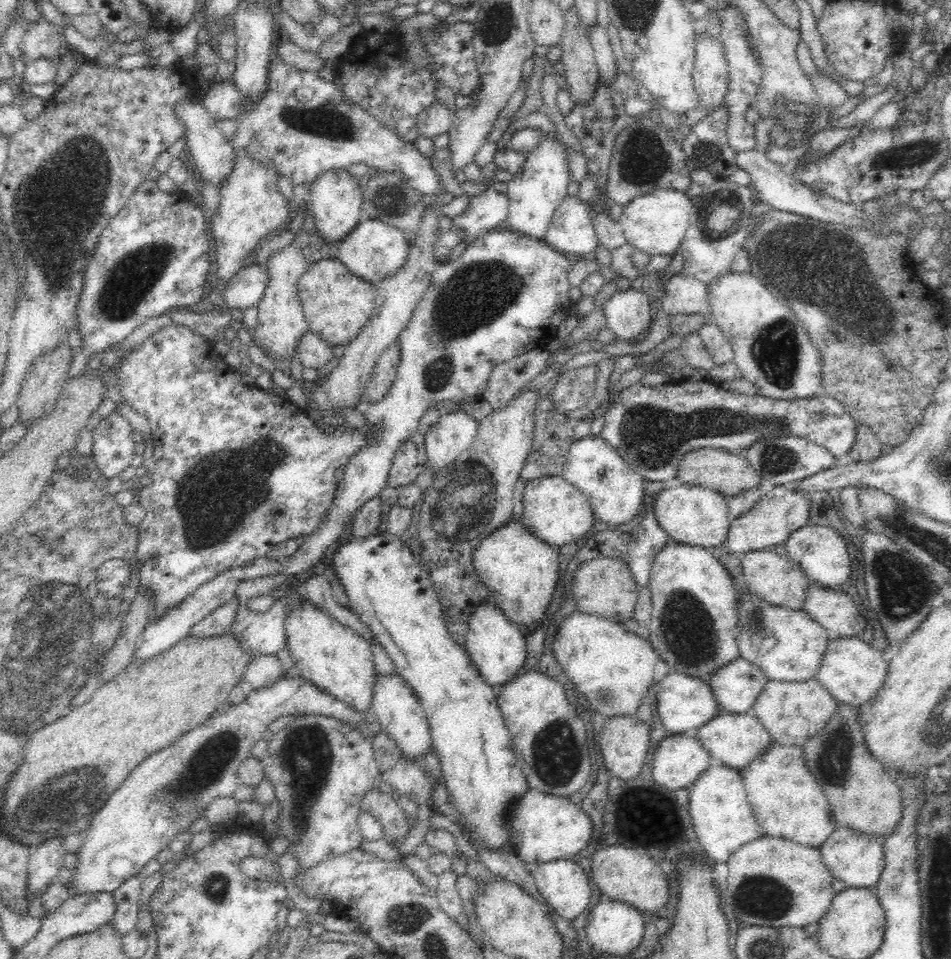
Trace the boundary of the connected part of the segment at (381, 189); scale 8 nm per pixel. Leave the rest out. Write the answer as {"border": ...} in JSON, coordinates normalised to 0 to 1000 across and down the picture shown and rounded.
{"border":[[[399,179],[383,194],[379,229],[400,228],[431,245],[437,242],[437,236],[442,234],[448,215],[446,202],[431,195],[421,181]]]}

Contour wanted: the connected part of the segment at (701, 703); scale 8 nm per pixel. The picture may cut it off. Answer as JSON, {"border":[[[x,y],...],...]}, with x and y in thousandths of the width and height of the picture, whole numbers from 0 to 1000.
{"border":[[[706,699],[690,715],[692,715],[690,722],[692,747],[702,764],[729,766],[740,753],[749,751],[758,740],[744,711],[741,712],[737,707],[727,703]]]}

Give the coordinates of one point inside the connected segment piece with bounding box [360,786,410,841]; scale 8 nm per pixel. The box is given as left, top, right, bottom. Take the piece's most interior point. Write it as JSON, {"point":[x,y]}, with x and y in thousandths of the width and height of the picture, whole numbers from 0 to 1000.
{"point":[402,840]}

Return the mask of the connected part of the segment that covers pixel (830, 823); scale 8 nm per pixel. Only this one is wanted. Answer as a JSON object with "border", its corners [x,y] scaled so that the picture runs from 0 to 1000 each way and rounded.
{"border":[[[813,774],[803,786],[791,790],[787,799],[776,802],[785,833],[795,856],[803,862],[803,870],[828,874],[845,882],[859,884],[880,862],[871,845],[871,836],[858,812],[843,792],[843,781],[835,777]]]}

